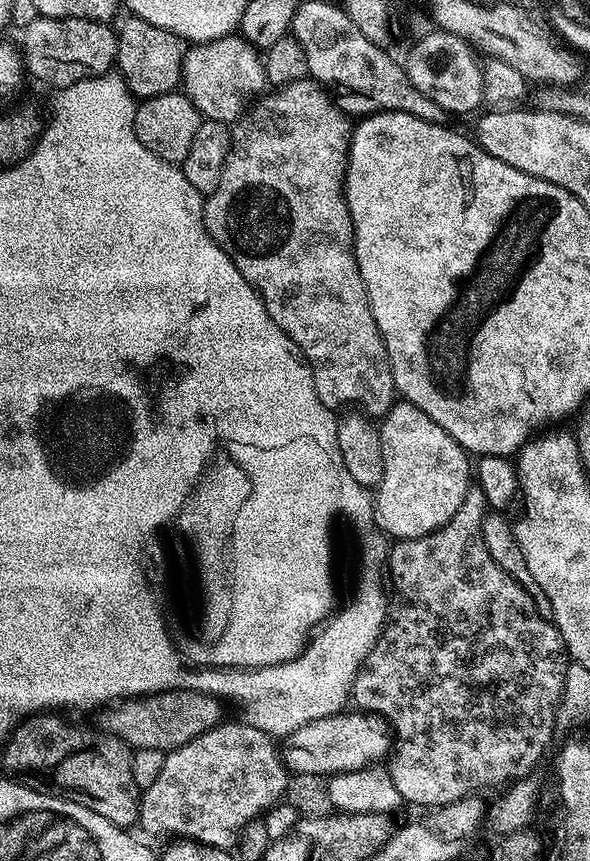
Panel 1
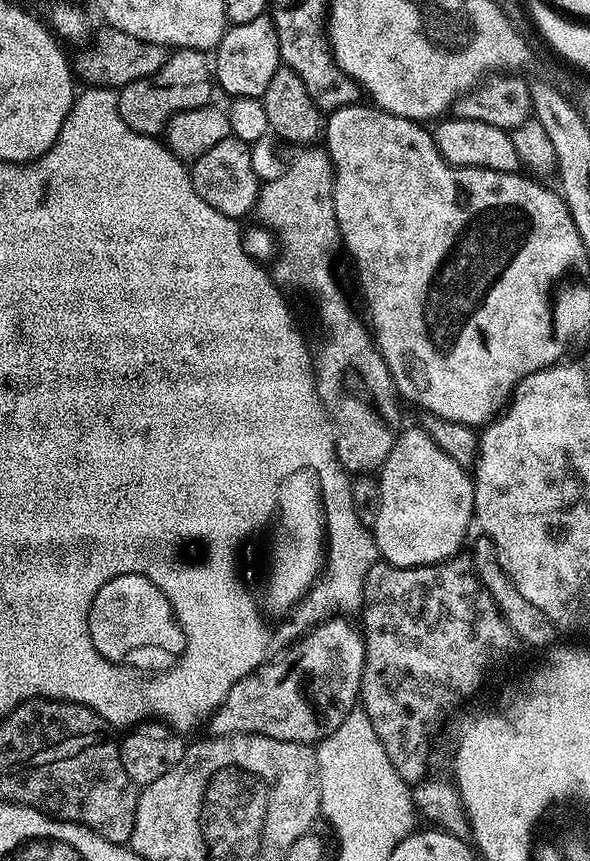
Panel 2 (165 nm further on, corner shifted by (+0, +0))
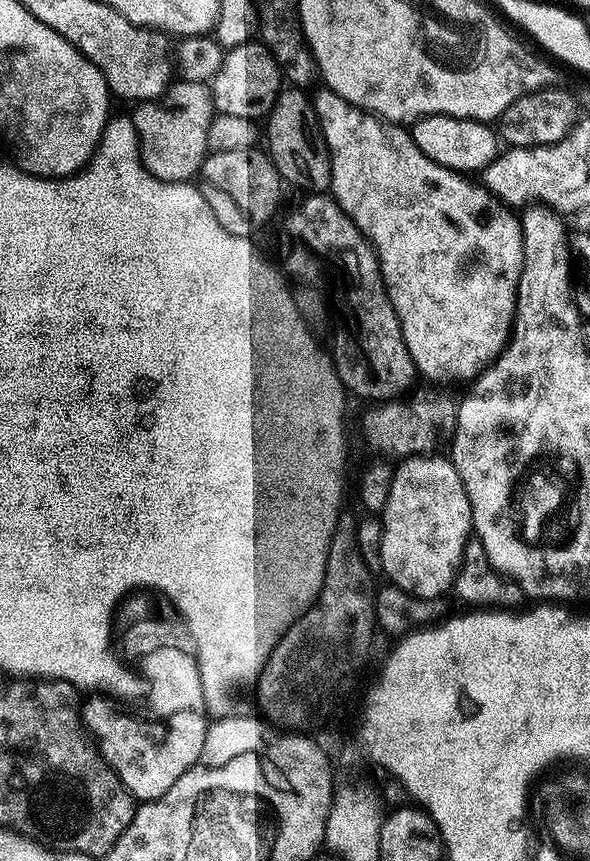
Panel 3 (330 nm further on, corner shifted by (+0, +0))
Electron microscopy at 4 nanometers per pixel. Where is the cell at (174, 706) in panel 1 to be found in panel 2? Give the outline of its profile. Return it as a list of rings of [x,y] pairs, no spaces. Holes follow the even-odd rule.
[[[329,618],[323,624],[308,629],[295,644],[273,656],[246,678],[236,679],[224,703],[207,717],[206,727],[213,736],[233,736],[241,732],[251,736],[265,736],[282,742],[315,745],[334,732],[349,711],[354,708],[360,694],[360,674],[364,665],[364,637],[361,629],[344,620]]]

